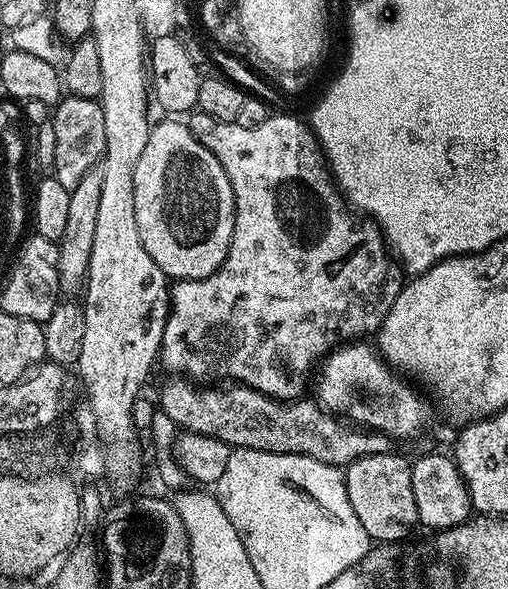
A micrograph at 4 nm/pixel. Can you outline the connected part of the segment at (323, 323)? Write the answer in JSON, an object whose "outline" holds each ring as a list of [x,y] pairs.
{"outline":[[[196,110],[190,116],[189,126],[193,137],[197,137],[197,141],[201,141],[201,145],[205,145],[205,149],[209,149],[209,153],[213,153],[213,157],[217,157],[217,161],[221,161],[221,165],[229,177],[229,185],[233,189],[233,197],[235,198],[235,224],[233,225],[233,237],[229,245],[229,253],[223,264],[213,274],[204,279],[180,279],[170,284],[169,310],[163,330],[163,340],[159,346],[158,362],[161,367],[163,363],[167,373],[175,377],[192,381],[244,383],[246,387],[257,389],[262,395],[268,395],[271,399],[298,400],[302,396],[299,394],[302,393],[303,386],[307,383],[307,374],[310,373],[311,366],[313,366],[313,371],[316,364],[332,348],[344,341],[357,341],[362,337],[374,336],[378,332],[393,305],[393,301],[399,296],[401,279],[398,279],[398,275],[401,275],[400,268],[393,262],[389,248],[383,242],[383,232],[375,226],[374,222],[364,221],[349,210],[348,204],[335,185],[335,180],[331,178],[327,161],[323,157],[323,149],[319,146],[319,141],[315,138],[314,132],[304,120],[302,123],[295,115],[271,113],[268,114],[264,123],[259,123],[256,127],[246,127],[237,121],[234,123],[217,121],[206,115],[204,111]]]}

